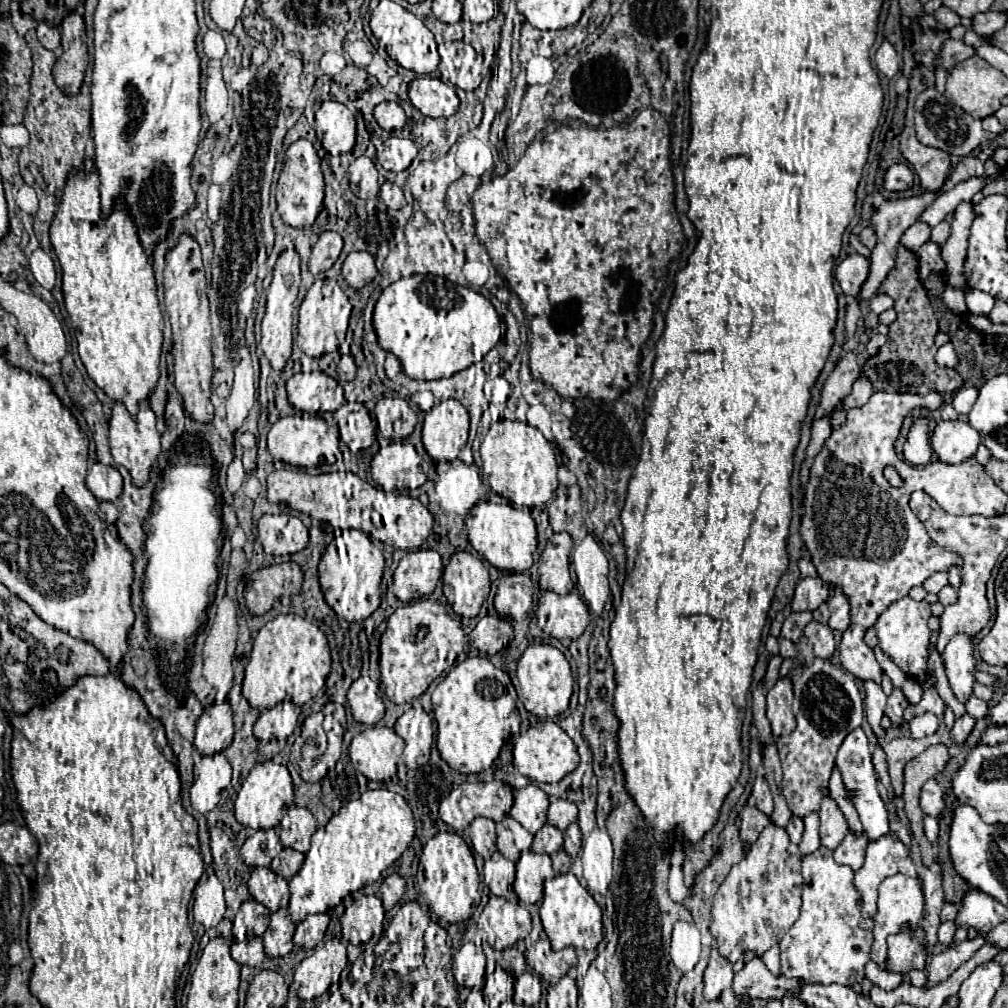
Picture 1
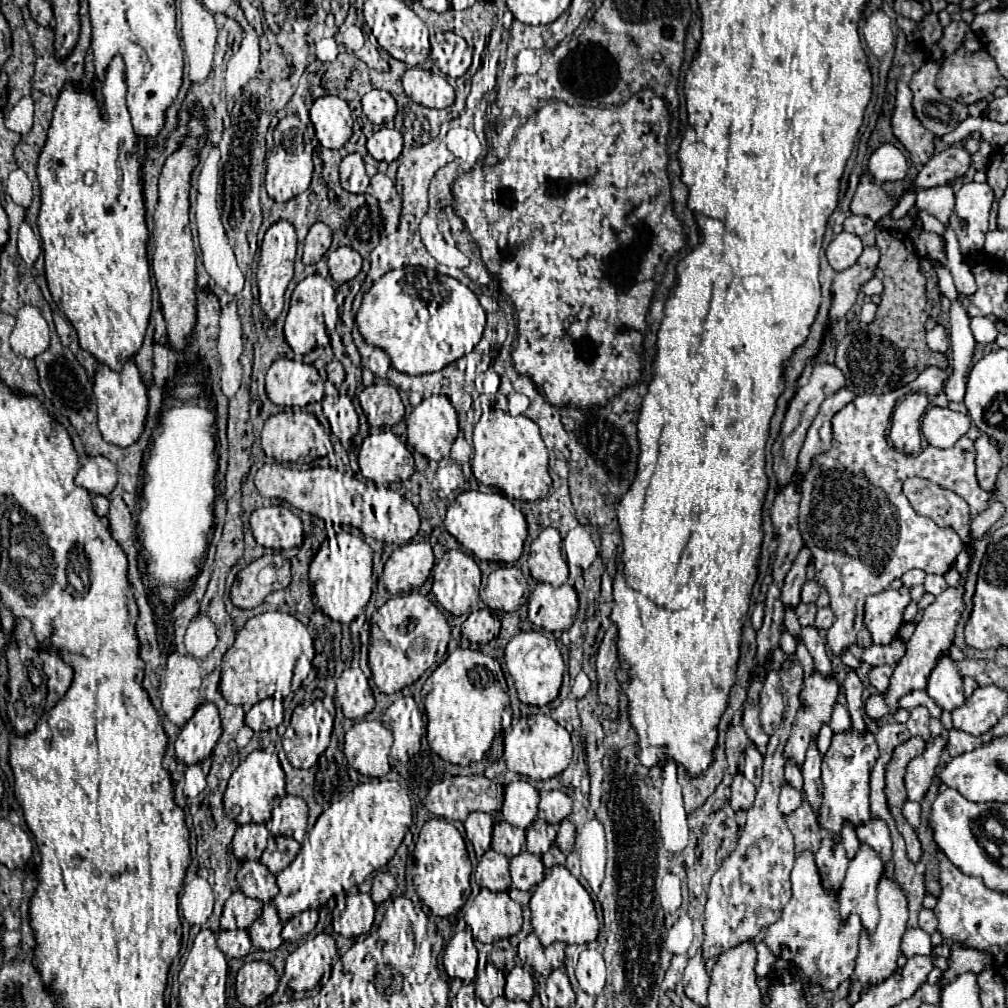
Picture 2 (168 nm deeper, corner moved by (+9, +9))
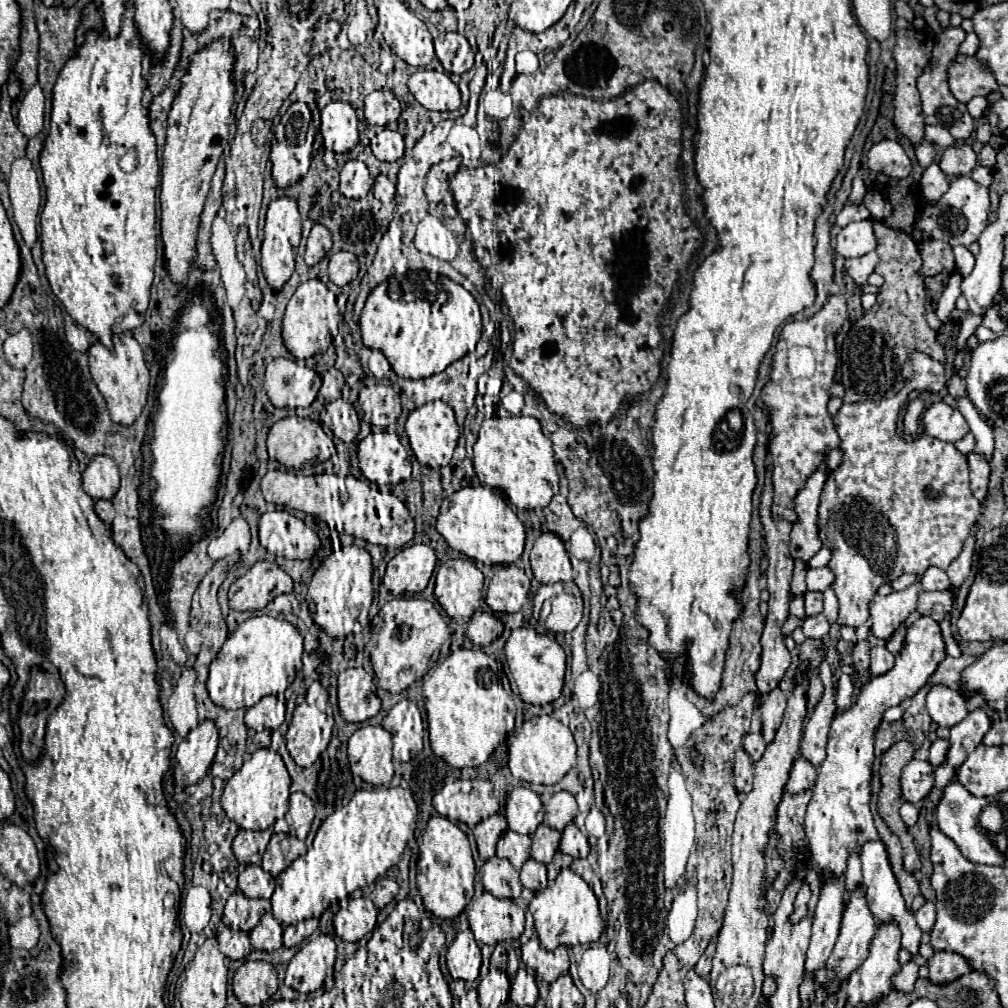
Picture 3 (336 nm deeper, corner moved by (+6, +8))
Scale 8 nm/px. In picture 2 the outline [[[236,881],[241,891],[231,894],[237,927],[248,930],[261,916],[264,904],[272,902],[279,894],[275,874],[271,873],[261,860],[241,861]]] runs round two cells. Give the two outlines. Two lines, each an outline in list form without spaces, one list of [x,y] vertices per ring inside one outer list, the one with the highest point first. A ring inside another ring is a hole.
[[[261,860],[241,861],[236,881],[238,888],[253,899],[259,899],[263,904],[272,902],[272,899],[279,894],[275,874],[271,873]]]
[[[235,891],[231,894],[231,899],[233,899],[235,917],[237,917],[237,927],[241,930],[248,930],[251,924],[261,916],[263,902],[246,897],[242,891]]]

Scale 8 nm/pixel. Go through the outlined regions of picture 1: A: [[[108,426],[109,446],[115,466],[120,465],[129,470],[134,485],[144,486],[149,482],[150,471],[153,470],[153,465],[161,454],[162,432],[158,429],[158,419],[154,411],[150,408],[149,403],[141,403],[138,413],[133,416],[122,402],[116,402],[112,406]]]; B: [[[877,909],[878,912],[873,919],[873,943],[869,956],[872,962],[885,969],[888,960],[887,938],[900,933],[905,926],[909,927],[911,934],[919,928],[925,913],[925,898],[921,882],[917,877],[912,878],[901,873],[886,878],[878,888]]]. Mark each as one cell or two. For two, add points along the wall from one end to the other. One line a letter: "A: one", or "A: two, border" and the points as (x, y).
A: one
B: one

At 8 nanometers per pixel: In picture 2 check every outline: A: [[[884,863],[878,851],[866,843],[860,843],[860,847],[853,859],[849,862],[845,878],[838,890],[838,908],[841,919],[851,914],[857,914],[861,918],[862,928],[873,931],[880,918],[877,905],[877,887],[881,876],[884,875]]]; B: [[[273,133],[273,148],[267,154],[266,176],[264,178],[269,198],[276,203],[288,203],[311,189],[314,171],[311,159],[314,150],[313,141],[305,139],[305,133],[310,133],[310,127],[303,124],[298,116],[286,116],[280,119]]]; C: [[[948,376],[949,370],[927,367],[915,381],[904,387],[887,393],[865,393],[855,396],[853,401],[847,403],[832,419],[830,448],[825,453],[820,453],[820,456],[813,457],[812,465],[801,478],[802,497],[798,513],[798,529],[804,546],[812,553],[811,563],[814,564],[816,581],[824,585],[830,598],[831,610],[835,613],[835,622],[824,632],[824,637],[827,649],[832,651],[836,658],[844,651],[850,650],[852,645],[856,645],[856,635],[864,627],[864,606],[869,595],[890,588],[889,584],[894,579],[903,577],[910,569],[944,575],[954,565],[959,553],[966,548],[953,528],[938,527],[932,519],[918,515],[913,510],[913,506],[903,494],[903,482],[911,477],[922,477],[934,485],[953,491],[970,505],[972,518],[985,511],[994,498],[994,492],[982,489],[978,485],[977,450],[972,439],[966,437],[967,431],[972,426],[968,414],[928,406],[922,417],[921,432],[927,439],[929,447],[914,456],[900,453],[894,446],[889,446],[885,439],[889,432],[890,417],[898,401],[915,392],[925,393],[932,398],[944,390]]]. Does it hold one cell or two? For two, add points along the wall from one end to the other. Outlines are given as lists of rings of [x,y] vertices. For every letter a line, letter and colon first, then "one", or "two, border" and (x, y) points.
A: one
B: one
C: two, border (965, 436), (961, 436), (951, 446), (946, 448), (929, 446)

